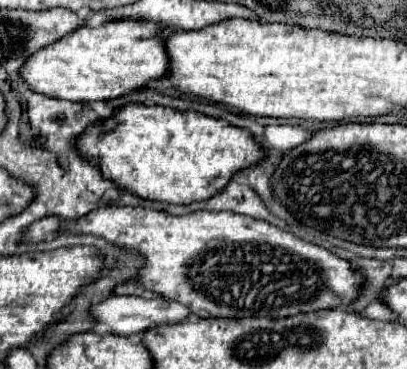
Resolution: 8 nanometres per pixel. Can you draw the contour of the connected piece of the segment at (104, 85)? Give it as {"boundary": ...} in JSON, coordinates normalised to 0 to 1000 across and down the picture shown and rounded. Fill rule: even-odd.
{"boundary":[[[278,54],[278,60],[258,60],[238,76],[194,70],[189,81],[160,92],[155,103],[115,119],[111,130],[91,136],[86,146],[76,146],[47,184],[47,206],[61,217],[61,228],[81,249],[174,271],[174,276],[287,266],[297,255],[312,255],[332,238],[356,233],[361,217],[386,217],[410,201],[410,146],[405,146],[405,125],[400,125],[405,108],[391,87],[396,87],[391,65],[346,60],[346,54]]]}

